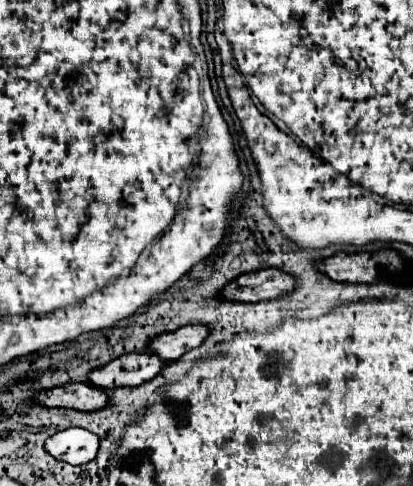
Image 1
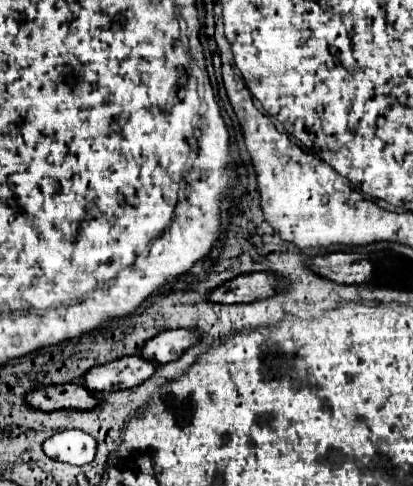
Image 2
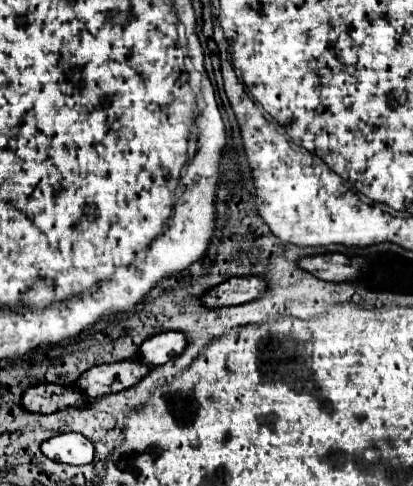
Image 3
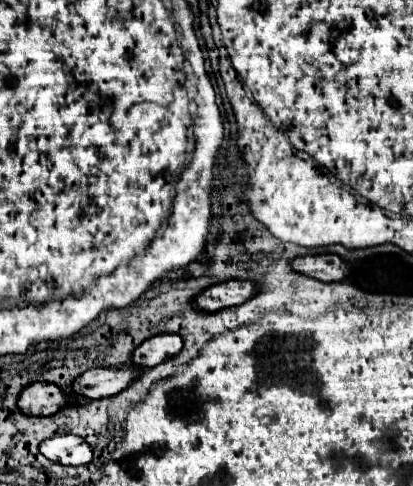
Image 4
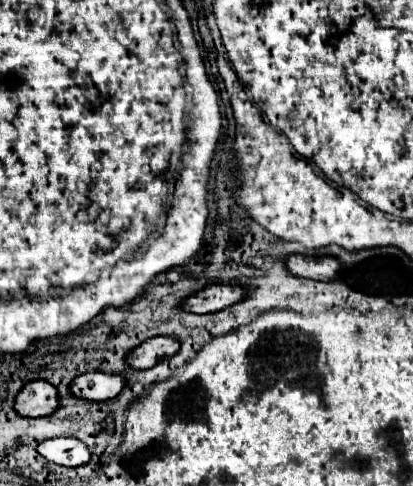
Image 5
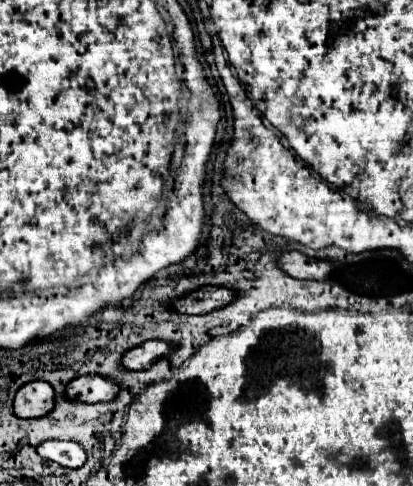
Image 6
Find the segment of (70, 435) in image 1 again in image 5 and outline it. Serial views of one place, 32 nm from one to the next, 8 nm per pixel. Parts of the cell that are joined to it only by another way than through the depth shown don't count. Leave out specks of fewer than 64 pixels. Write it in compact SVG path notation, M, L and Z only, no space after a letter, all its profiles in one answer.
M52 438L52 440L44 440L38 446L38 452L56 464L62 466L82 466L90 460L90 452L88 448L84 448L84 444L76 438Z

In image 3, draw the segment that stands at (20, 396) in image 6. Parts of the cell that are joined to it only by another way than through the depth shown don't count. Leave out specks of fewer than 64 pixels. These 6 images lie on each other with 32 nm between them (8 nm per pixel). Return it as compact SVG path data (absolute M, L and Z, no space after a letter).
M38 384L30 386L22 394L22 406L34 414L52 414L70 406L84 406L86 396L80 396L74 388L56 386L56 384Z

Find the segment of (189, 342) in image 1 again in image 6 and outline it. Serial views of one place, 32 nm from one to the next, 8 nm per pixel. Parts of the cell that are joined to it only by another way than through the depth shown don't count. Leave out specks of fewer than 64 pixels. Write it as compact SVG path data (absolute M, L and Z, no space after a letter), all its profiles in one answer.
M148 340L132 350L128 350L120 364L126 370L148 370L156 360L166 356L166 352L172 352L172 346L164 340Z

